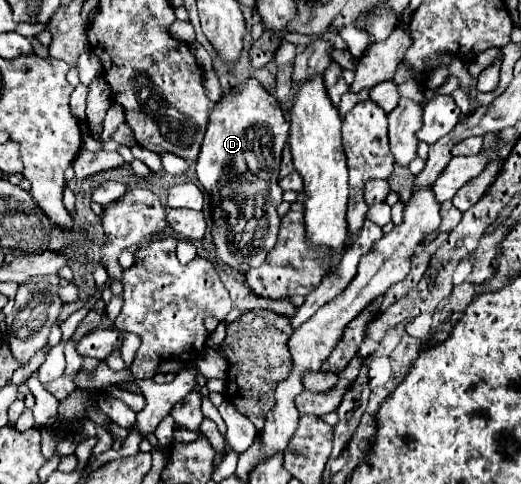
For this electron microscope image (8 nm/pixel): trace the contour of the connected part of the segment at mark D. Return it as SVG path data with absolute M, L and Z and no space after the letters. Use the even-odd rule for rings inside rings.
M254 78L246 80L236 92L224 94L210 110L208 130L196 160L196 174L212 196L212 238L218 256L242 274L246 274L248 268L260 266L278 238L280 218L276 206L282 202L278 170L282 148L288 140L288 128L276 98ZM248 198L250 208L244 208ZM224 202L228 202L228 208L222 208ZM250 212L254 212L254 216L246 226L228 226L228 218L234 218L234 224L238 224L246 220Z

